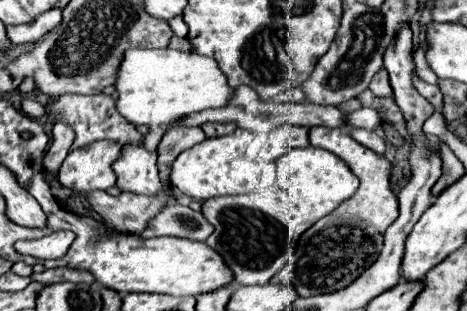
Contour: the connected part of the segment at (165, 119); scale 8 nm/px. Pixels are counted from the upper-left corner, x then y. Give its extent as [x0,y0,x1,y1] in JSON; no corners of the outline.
[118,48,234,152]

